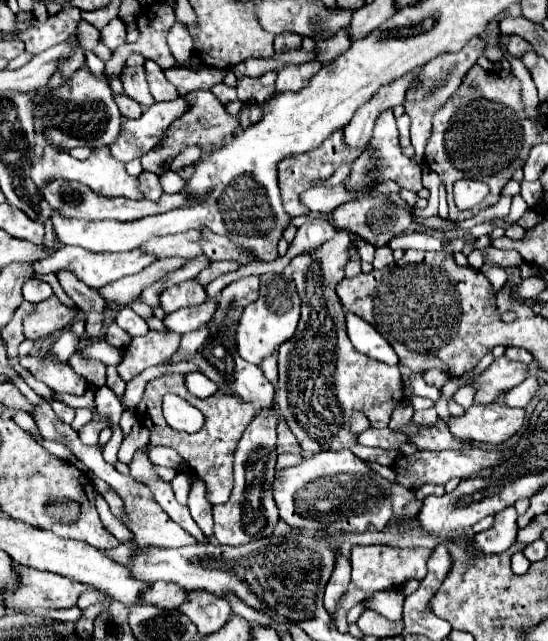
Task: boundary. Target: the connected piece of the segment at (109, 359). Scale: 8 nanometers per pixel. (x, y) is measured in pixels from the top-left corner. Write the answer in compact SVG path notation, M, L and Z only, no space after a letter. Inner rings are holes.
M96 340L90 346L78 348L78 352L84 358L94 358L94 360L100 360L102 364L112 364L112 366L118 366L122 360L122 352L118 348L114 348L112 344L108 344L106 340Z

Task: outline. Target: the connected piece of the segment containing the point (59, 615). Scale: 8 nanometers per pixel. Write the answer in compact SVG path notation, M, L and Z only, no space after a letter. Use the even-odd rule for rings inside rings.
M74 606L74 608L61 609L61 610L49 610L46 614L46 624L54 622L76 622L80 618L80 610Z

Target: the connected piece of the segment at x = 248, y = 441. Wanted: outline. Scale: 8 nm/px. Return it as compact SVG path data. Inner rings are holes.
M276 404L262 408L238 442L238 448L234 454L232 496L226 504L212 506L214 536L220 544L228 544L228 546L248 544L252 540L258 540L260 536L272 534L276 522L280 520L278 506L272 496L274 466L276 466L276 422L278 422Z

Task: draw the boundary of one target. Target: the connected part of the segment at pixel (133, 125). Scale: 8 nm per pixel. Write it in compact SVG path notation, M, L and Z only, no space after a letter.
M180 96L180 98L172 100L172 102L156 102L156 104L152 104L150 108L144 110L144 114L142 114L138 120L124 120L118 140L110 146L112 156L118 156L120 162L130 162L130 160L134 160L134 158L144 156L148 150L152 150L154 146L160 144L166 128L168 128L176 118L180 118L180 116L186 112L186 108L188 108L188 104L186 104L184 96Z

